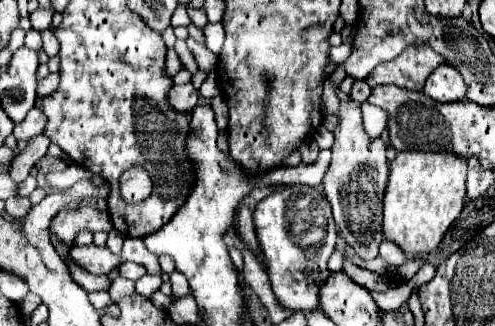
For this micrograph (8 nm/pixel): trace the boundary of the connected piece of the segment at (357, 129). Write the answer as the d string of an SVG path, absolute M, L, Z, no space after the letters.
M354 100L342 102L338 112L340 124L334 130L334 146L332 146L332 162L324 176L324 196L328 198L334 222L340 228L340 236L348 246L354 248L356 256L362 260L370 260L378 256L378 246L384 238L382 234L382 196L388 180L388 158L386 158L386 142L382 138L370 140L362 128L360 104Z

